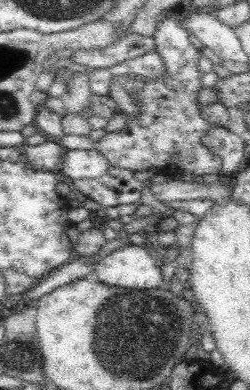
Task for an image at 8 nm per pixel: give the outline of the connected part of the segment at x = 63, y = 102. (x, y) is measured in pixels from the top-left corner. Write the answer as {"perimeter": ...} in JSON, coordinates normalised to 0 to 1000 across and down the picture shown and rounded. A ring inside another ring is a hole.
{"perimeter":[[[304,187],[268,213],[268,231],[248,246],[236,251],[192,246],[168,272],[184,272],[240,303],[280,292],[332,292],[364,269],[364,244],[368,233],[340,192]]]}

